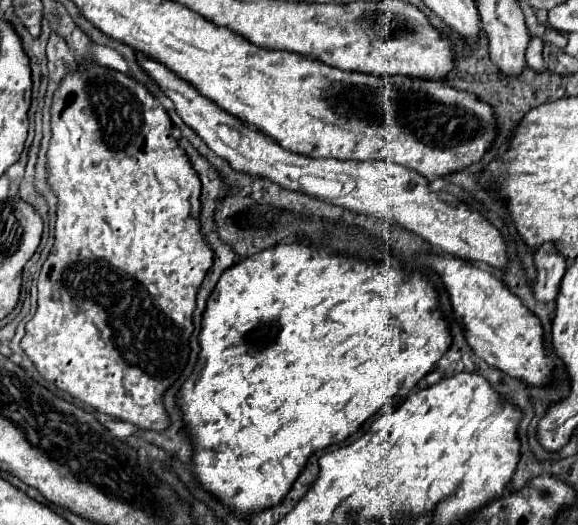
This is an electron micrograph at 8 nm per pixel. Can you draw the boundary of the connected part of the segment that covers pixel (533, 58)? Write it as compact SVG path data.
M531 39L529 47L527 47L527 65L533 71L547 71L543 55L541 55L541 49L543 49L543 41L541 39Z

